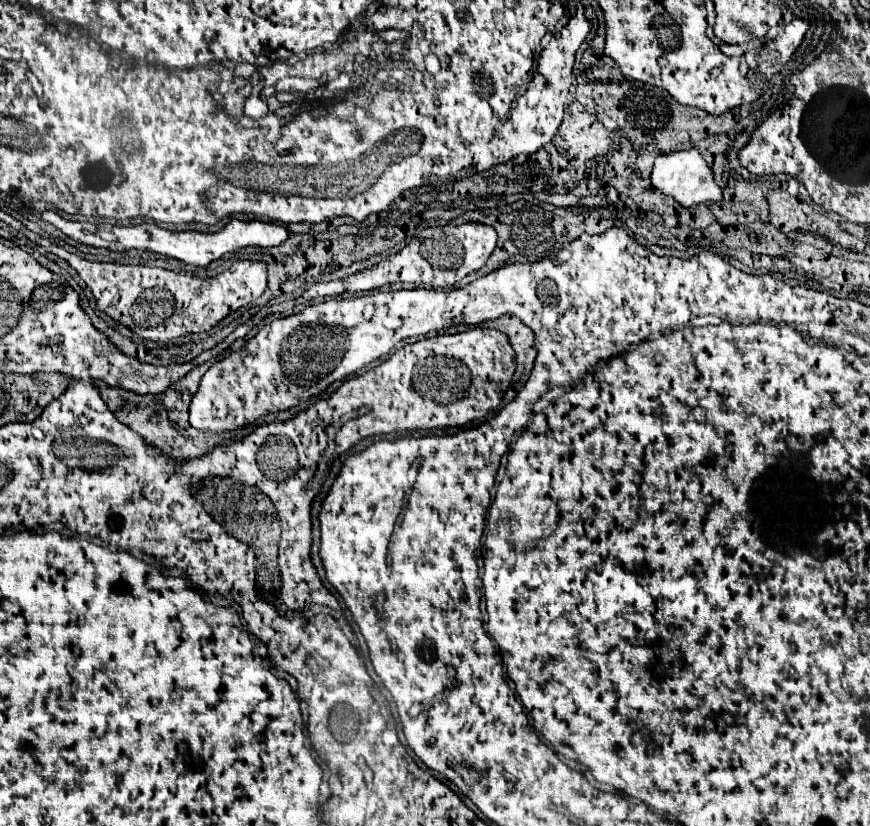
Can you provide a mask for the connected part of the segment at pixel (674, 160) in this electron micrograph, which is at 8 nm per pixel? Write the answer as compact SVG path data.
M686 149L686 151L676 151L676 153L662 153L656 157L654 167L652 167L652 185L654 189L662 191L664 195L676 199L682 207L692 207L692 205L704 205L712 201L722 199L722 189L716 185L712 171L708 169L706 161L698 153L698 149Z

